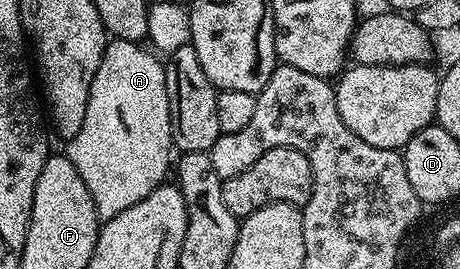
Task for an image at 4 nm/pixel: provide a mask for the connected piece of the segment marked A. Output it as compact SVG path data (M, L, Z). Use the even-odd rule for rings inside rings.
M115 37L109 38L102 53L102 62L94 81L90 81L90 101L86 101L86 121L73 139L67 140L66 154L78 169L78 177L86 181L90 197L94 197L94 209L101 220L118 217L122 209L138 205L142 197L150 197L154 188L161 186L169 178L170 164L174 159L172 141L172 114L170 97L166 89L166 67L159 63L157 52L144 48L143 42L135 43Z

